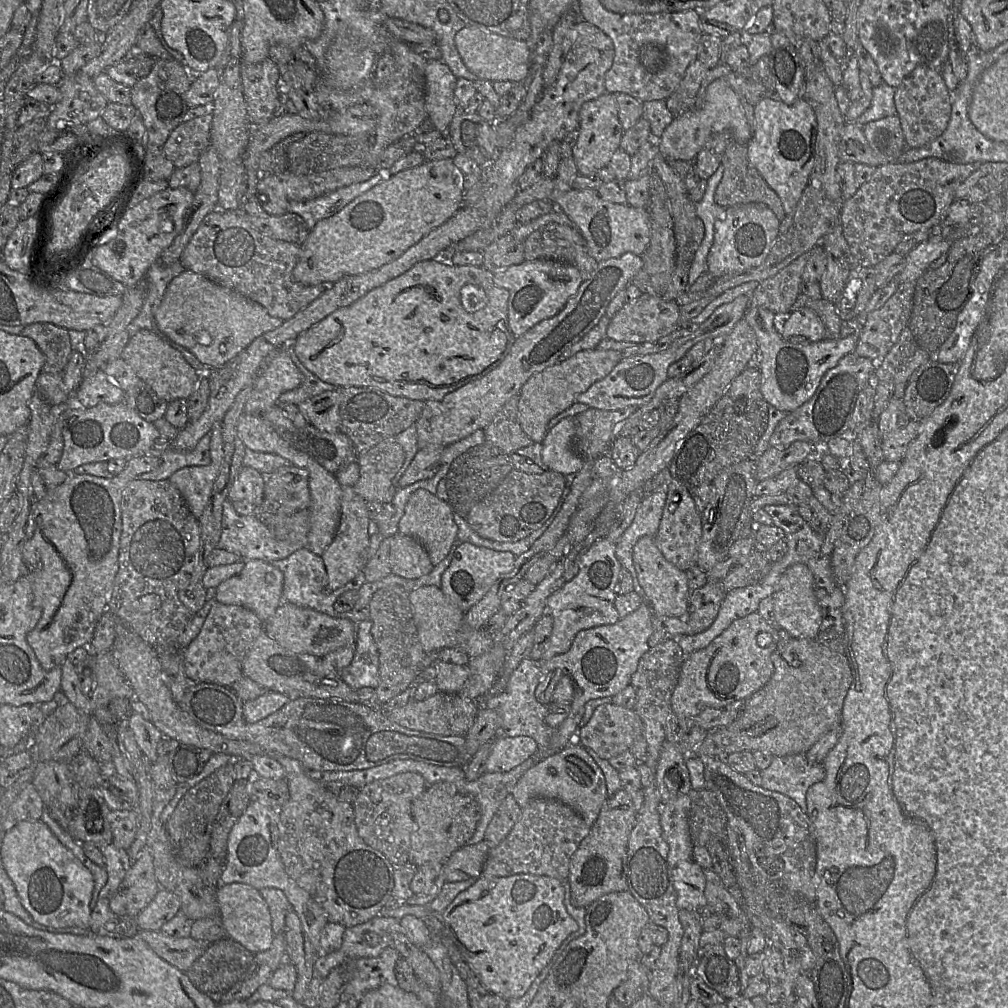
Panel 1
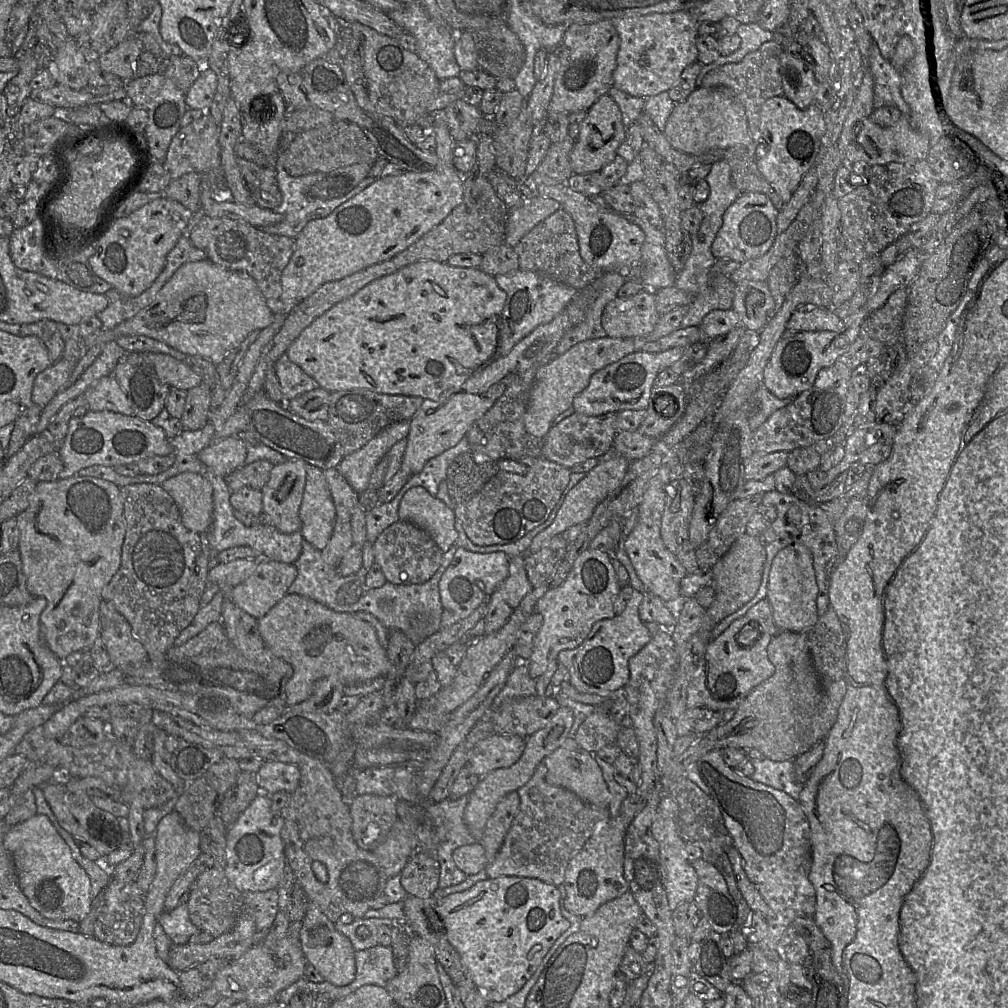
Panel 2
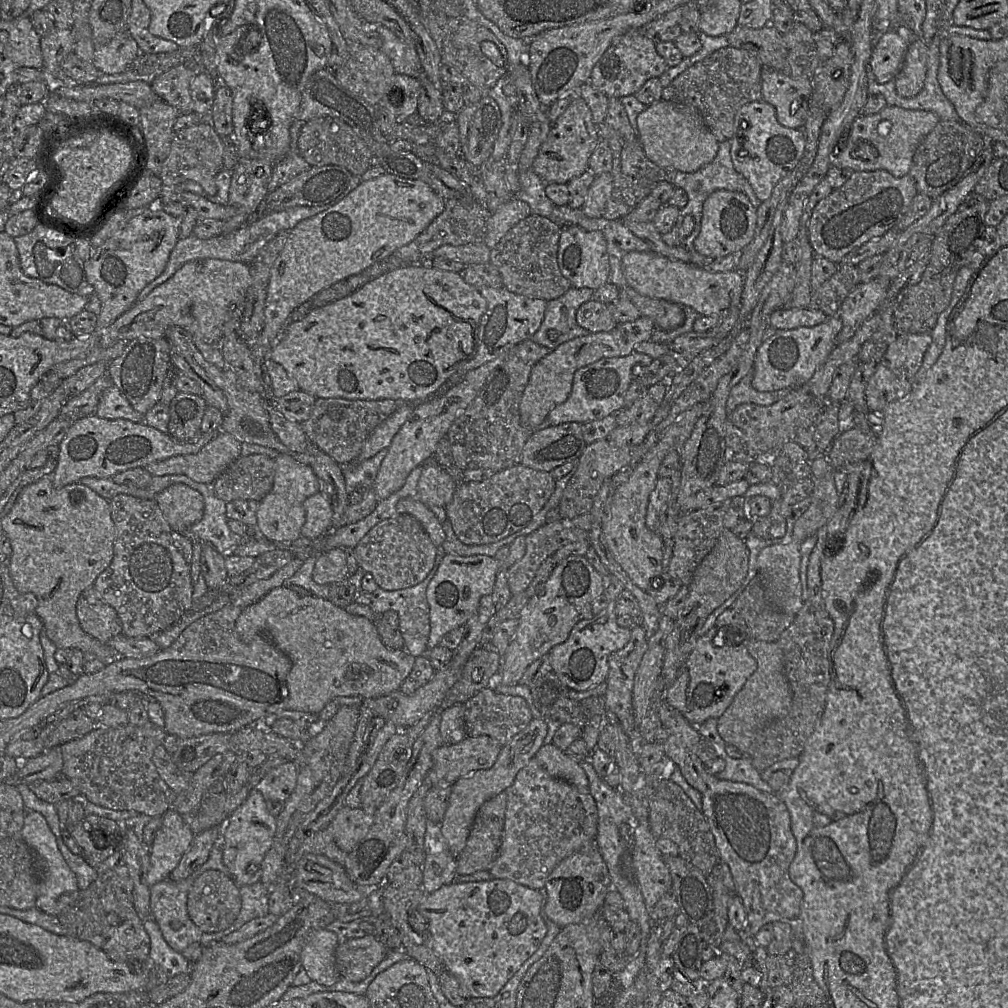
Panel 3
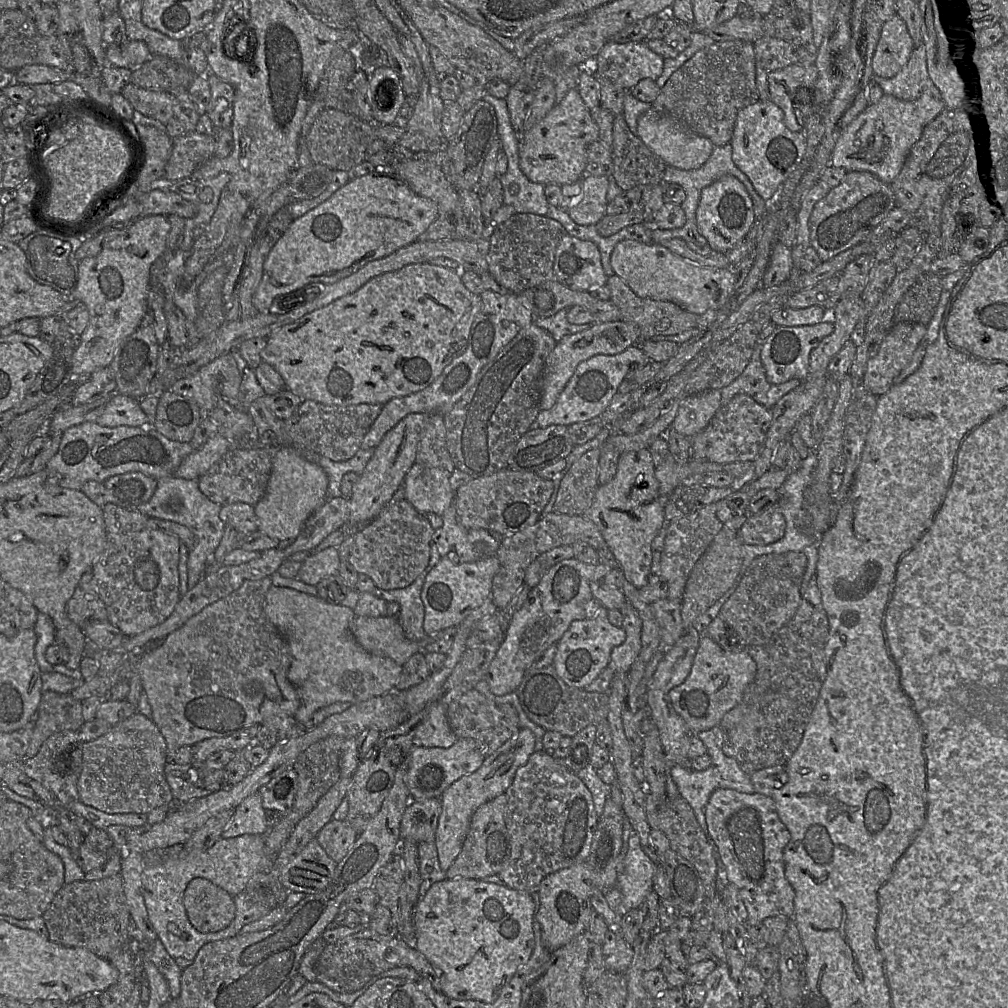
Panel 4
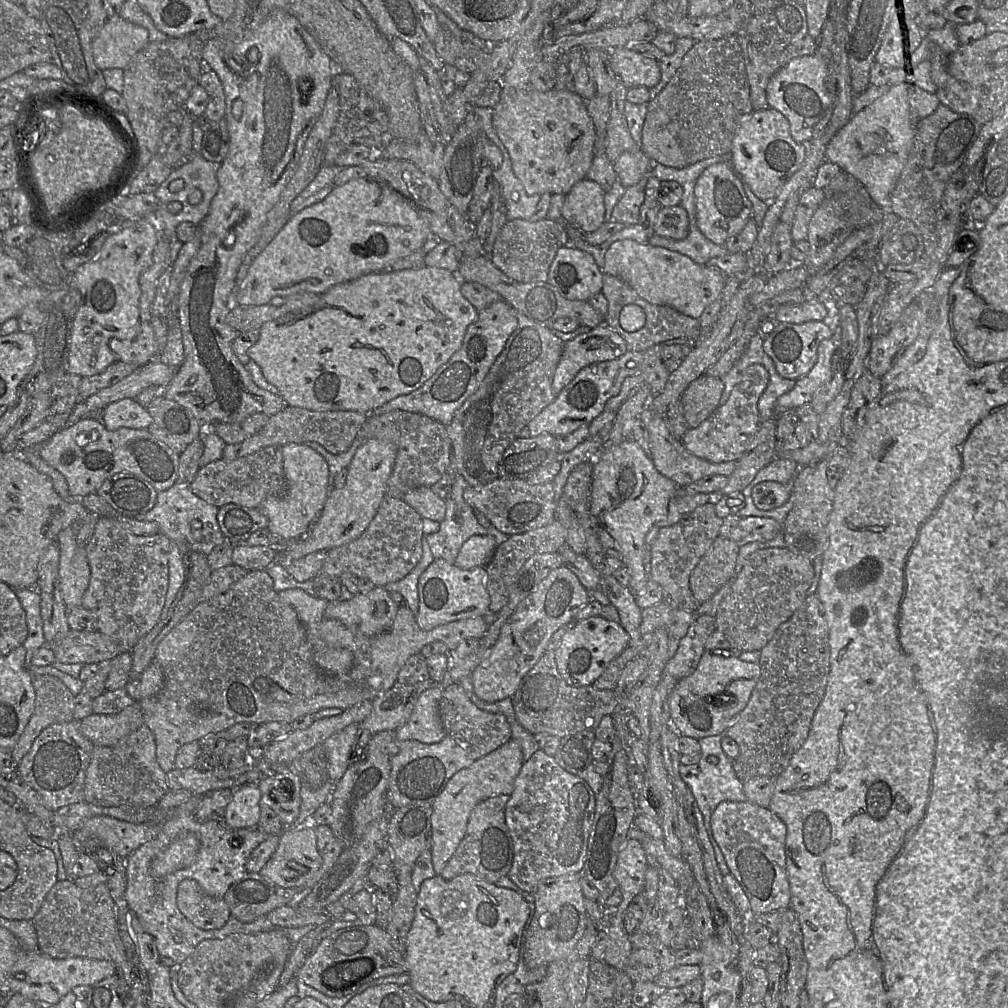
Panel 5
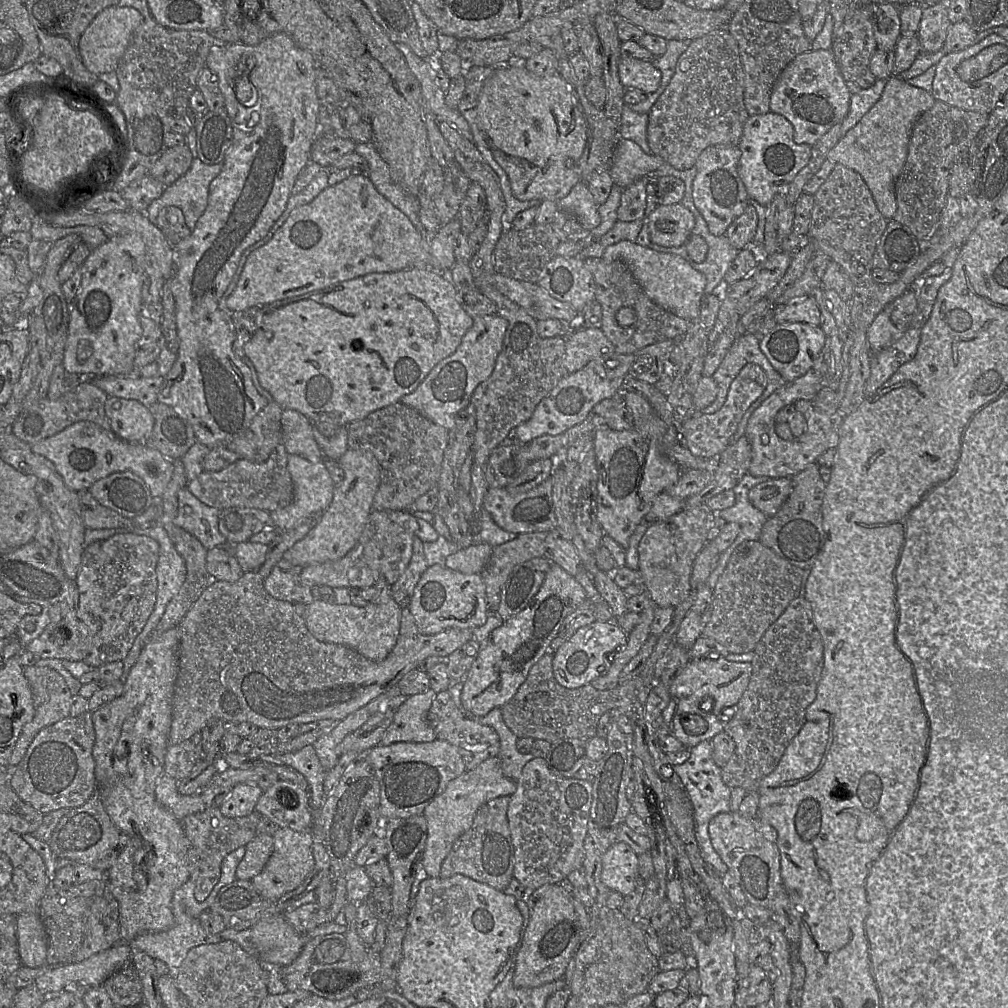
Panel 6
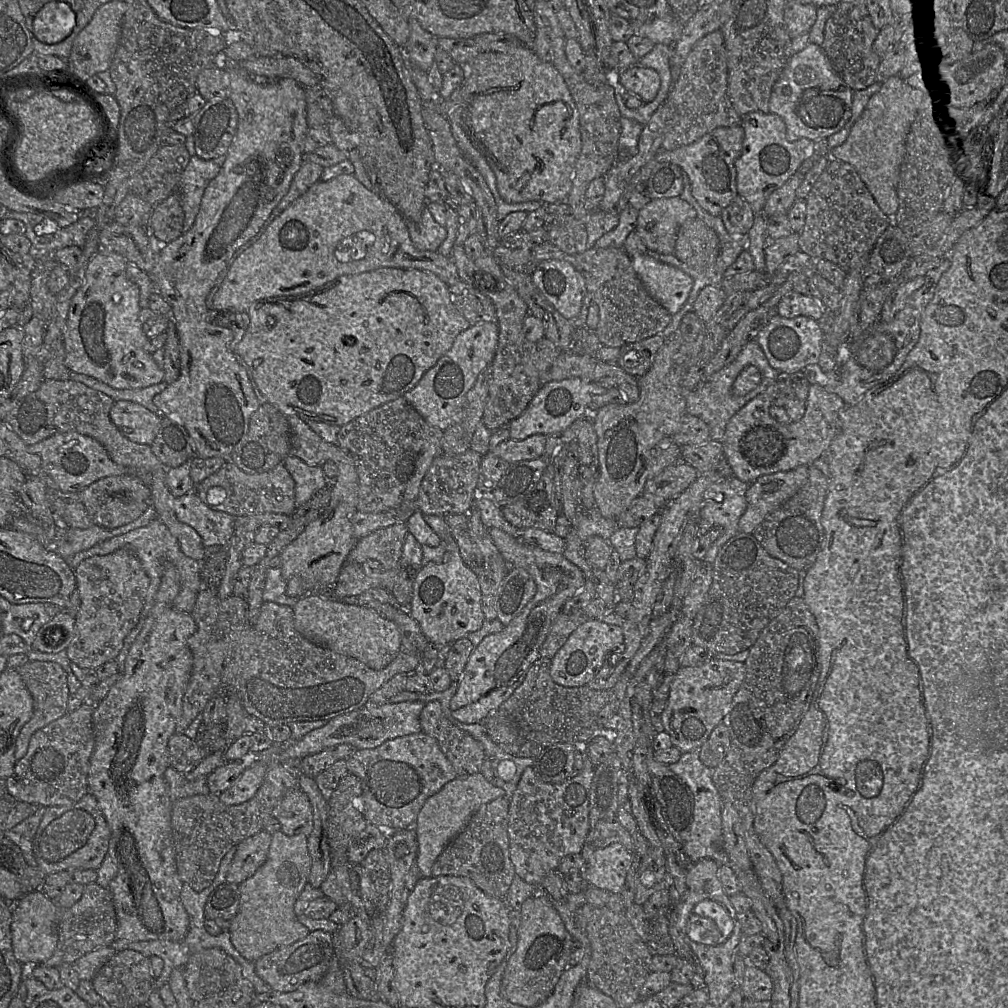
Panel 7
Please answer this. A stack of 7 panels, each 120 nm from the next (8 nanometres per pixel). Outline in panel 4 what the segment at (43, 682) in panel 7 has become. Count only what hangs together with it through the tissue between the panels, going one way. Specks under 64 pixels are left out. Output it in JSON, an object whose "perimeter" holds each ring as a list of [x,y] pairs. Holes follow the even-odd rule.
{"perimeter":[[[44,691],[33,719],[35,726],[26,759],[35,756],[44,741],[54,733],[79,730],[84,724],[81,701],[73,698],[69,693]]]}

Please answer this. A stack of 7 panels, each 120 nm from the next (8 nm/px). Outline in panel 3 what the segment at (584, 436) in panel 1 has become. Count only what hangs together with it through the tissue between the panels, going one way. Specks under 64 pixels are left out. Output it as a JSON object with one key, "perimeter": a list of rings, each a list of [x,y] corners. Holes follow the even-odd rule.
{"perimeter":[[[581,423],[550,425],[531,433],[523,447],[520,463],[550,472],[566,462],[577,460],[586,445]]]}

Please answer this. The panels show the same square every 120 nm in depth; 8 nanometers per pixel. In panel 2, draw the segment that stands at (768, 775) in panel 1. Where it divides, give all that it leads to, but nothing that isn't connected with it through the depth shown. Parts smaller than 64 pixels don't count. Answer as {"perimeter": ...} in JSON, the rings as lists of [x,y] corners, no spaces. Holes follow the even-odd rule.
{"perimeter":[[[750,760],[754,766],[754,773],[750,778],[756,782],[783,791],[798,801],[804,784],[796,780],[794,761]]]}

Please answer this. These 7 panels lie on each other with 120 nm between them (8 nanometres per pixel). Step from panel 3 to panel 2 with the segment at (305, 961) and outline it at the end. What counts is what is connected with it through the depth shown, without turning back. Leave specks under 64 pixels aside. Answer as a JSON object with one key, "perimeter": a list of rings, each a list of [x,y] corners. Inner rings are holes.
{"perimeter":[[[309,900],[302,920],[300,946],[307,964],[314,967],[325,981],[335,986],[344,986],[355,978],[355,950],[351,942],[339,933],[334,923]]]}

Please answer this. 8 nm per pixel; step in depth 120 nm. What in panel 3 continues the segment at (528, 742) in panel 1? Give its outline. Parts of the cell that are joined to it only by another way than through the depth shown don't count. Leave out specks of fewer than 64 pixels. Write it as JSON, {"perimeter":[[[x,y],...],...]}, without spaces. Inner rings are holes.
{"perimeter":[[[487,735],[467,736],[457,744],[442,745],[432,753],[433,765],[427,777],[433,787],[452,786],[466,775],[490,769],[502,746],[496,739]]]}

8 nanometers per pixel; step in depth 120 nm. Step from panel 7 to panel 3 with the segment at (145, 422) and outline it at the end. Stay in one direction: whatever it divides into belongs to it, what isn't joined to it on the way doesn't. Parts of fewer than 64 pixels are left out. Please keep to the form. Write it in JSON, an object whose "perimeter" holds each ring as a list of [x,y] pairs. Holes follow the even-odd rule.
{"perimeter":[[[114,384],[102,392],[95,414],[109,420],[126,419],[136,423],[144,422],[144,416],[132,407]]]}

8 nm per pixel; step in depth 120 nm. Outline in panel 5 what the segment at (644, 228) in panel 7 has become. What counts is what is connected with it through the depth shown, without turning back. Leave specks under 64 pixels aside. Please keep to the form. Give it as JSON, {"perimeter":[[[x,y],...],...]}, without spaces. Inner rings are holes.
{"perimeter":[[[680,205],[661,206],[654,224],[658,236],[683,240],[689,234],[689,220],[686,210]]]}

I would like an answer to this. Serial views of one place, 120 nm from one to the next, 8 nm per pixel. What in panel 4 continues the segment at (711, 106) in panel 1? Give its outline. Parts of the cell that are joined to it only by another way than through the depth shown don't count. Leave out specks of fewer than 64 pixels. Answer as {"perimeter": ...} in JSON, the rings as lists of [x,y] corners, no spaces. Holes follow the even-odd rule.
{"perimeter":[[[654,108],[639,117],[637,129],[637,136],[666,166],[682,170],[701,167],[715,147],[709,139],[691,132],[677,119],[661,114]]]}

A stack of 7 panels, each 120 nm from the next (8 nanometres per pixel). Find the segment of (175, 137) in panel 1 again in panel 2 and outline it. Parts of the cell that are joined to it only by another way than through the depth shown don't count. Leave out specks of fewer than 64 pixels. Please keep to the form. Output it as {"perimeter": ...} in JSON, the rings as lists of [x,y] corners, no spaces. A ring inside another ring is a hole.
{"perimeter":[[[206,113],[176,132],[169,145],[163,165],[171,179],[176,180],[187,173],[207,174],[217,171],[220,169],[220,157],[219,126],[213,117]]]}

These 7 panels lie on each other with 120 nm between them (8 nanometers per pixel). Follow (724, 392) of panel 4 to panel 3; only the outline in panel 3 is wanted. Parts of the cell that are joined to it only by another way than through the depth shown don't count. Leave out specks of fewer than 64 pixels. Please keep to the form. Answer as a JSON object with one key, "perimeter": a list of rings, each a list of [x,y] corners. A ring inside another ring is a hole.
{"perimeter":[[[754,366],[752,370],[731,389],[726,402],[727,415],[731,414],[738,405],[743,403],[771,405],[783,399],[792,390],[799,388],[799,386],[795,388],[787,387],[776,391],[762,392],[753,387],[753,377]]]}

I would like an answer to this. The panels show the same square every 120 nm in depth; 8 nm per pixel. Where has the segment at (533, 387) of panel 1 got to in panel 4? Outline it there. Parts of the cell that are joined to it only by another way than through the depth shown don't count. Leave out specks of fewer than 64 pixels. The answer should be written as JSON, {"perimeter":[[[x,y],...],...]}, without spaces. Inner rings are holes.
{"perimeter":[[[614,321],[594,323],[589,329],[582,332],[566,335],[558,341],[545,361],[542,379],[540,382],[540,410],[552,408],[574,374],[579,363],[596,355],[615,355],[628,347],[640,342],[640,329],[636,323],[629,321]]]}

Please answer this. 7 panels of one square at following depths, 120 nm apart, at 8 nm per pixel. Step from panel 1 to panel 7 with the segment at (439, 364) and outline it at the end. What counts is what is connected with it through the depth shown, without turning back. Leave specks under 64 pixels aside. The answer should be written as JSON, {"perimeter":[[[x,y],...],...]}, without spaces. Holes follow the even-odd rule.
{"perimeter":[[[377,268],[372,271],[354,275],[340,276],[311,291],[275,298],[267,298],[253,302],[247,313],[250,323],[235,353],[240,355],[250,367],[255,383],[261,394],[277,407],[286,417],[295,415],[304,421],[325,422],[342,427],[356,418],[392,402],[412,390],[438,360],[451,349],[456,337],[468,329],[471,324],[457,308],[449,285],[436,274],[419,269]]]}

